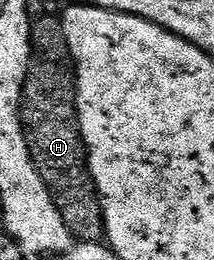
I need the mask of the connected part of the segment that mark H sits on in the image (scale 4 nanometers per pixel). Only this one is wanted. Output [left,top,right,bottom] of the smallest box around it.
[19,17,104,242]

